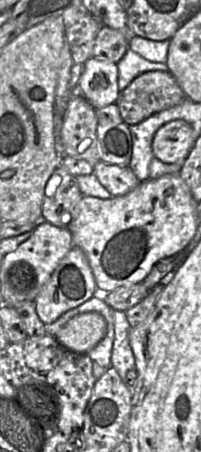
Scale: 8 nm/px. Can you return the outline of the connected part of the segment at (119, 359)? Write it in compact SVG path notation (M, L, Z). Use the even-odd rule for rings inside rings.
M114 311L114 342L110 366L114 368L130 391L134 391L127 383L127 372L136 369L133 351L129 343L130 325L126 314L122 311Z

